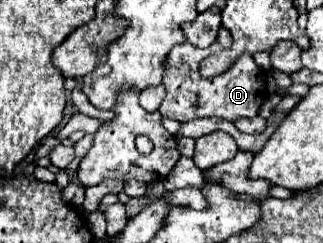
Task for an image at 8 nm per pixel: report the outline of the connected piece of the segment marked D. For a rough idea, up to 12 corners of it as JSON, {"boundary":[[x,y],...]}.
{"boundary":[[218,41],[168,53],[164,117],[188,123],[258,115],[264,71],[250,55],[206,79],[198,67]]}

